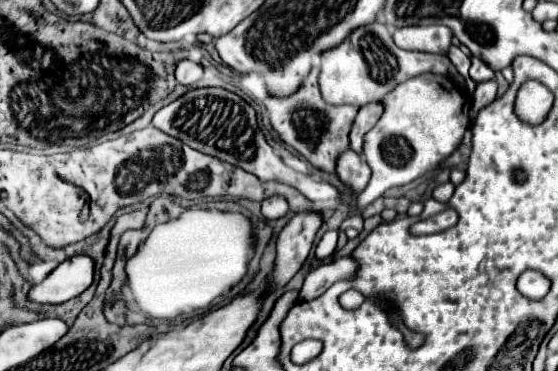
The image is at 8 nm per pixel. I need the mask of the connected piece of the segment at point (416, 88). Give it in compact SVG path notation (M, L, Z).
M431 72L419 74L399 86L393 88L381 100L383 116L377 124L365 134L363 156L371 166L373 174L367 188L359 194L357 202L359 210L346 218L339 232L353 226L358 232L364 227L361 212L365 204L371 204L391 186L401 186L413 182L429 170L435 170L447 156L451 156L465 136L469 128L469 98L463 94L447 76L435 76Z

